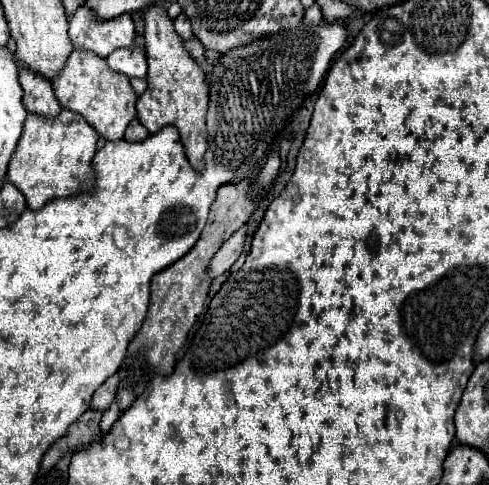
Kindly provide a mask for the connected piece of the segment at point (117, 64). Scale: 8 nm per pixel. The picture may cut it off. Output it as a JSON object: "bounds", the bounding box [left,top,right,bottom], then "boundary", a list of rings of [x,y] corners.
{"bounds":[106,48,148,78],"boundary":[[[120,48],[106,58],[112,72],[124,74],[128,78],[146,78],[148,64],[144,48]]]}

